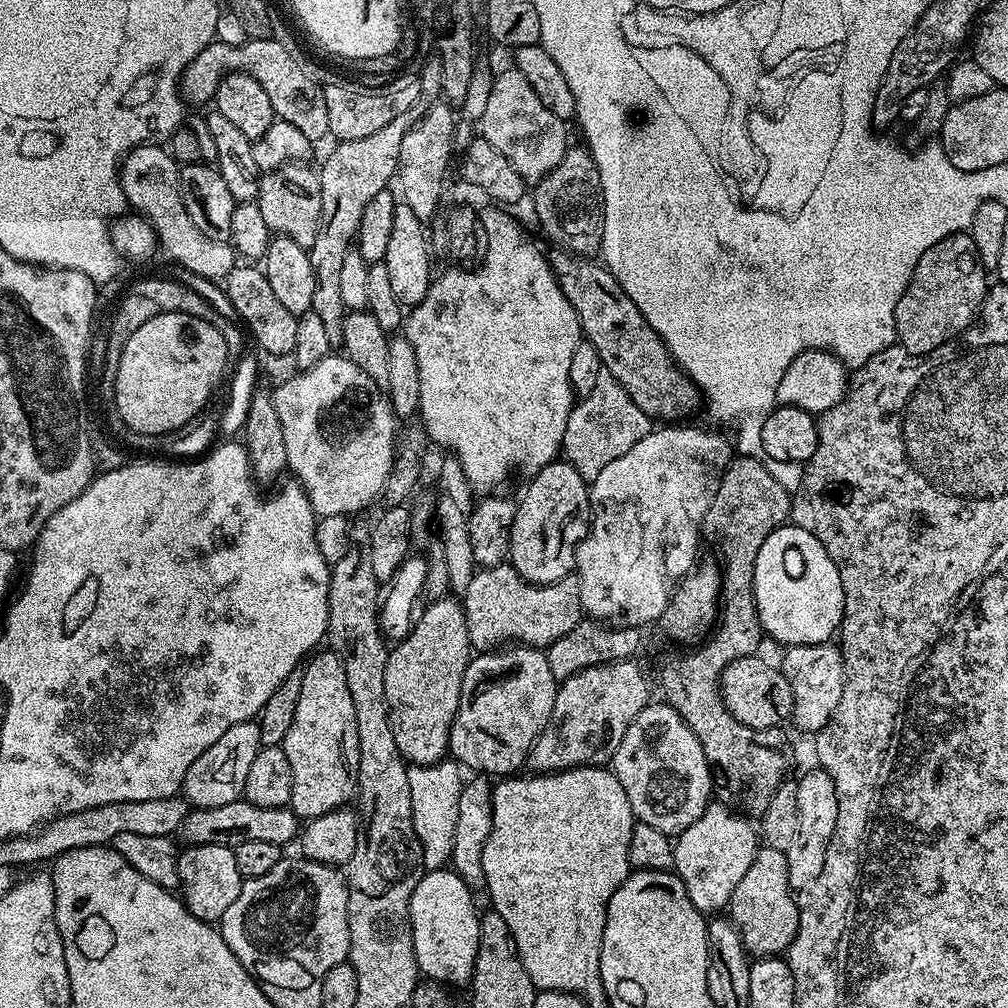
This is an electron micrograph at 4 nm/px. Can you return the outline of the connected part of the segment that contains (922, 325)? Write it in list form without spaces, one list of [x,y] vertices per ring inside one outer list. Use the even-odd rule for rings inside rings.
[[[967,231],[956,232],[953,236],[942,238],[922,258],[918,258],[918,266],[914,266],[914,274],[906,286],[906,294],[898,298],[898,306],[894,310],[896,323],[896,339],[899,347],[906,349],[912,356],[927,356],[929,352],[938,350],[943,344],[949,344],[972,327],[981,304],[990,287],[989,273],[980,264],[976,254],[975,244]]]

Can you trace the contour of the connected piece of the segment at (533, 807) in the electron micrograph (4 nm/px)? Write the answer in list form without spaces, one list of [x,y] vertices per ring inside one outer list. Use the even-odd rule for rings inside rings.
[[[604,766],[598,768],[569,768],[566,772],[551,774],[520,775],[515,778],[501,779],[492,790],[492,829],[482,854],[486,892],[492,895],[491,907],[498,914],[502,914],[502,918],[506,918],[506,926],[510,926],[510,934],[514,934],[518,954],[526,966],[526,974],[530,974],[530,978],[535,982],[537,989],[546,992],[558,990],[559,992],[574,992],[577,994],[592,992],[595,988],[597,991],[601,987],[600,943],[604,937],[608,899],[616,893],[616,888],[630,874],[628,847],[632,837],[634,817],[630,802],[626,798],[626,790],[618,782],[616,775]]]

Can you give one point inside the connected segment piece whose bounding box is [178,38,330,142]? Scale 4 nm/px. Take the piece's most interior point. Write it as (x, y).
(296, 98)

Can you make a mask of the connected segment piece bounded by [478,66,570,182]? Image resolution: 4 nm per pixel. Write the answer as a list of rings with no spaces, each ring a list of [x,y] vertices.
[[[508,66],[504,73],[497,75],[493,82],[493,90],[487,99],[486,112],[478,123],[479,135],[494,150],[506,154],[506,162],[522,174],[525,182],[539,182],[543,176],[550,174],[558,162],[566,154],[570,146],[565,121],[559,120],[534,94],[530,82],[515,68]]]

